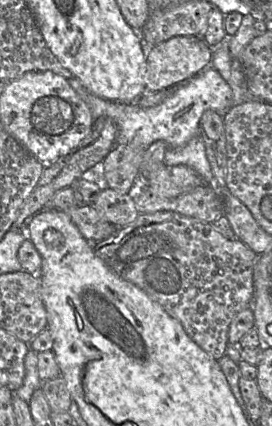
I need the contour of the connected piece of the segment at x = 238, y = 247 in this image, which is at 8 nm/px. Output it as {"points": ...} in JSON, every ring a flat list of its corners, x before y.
{"points":[[159,211,151,214,140,214,138,218,126,227,117,228,114,235,104,241,91,243,96,255,119,277,142,289,150,298,156,301,169,315,178,320,187,335,216,361,223,355,228,344,228,330,233,318,244,308,251,306,254,298,253,271,256,253,239,239,228,239,217,231,212,223,185,216,173,211]]}

